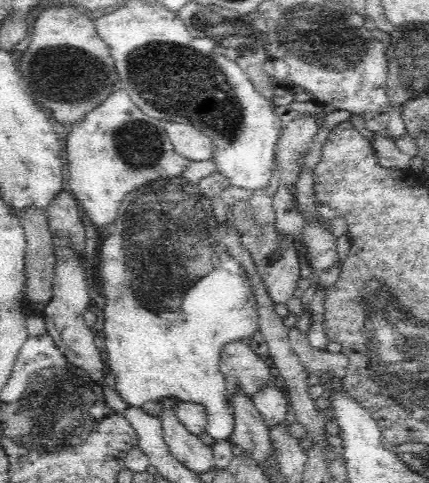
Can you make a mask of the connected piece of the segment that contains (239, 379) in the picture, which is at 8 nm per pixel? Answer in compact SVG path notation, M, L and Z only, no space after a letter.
M232 341L225 344L222 348L222 356L219 360L219 369L222 371L222 374L224 374L224 377L226 377L226 391L228 391L230 404L231 396L235 395L240 387L252 396L268 382L269 367L263 363L260 357L254 354L248 341Z

